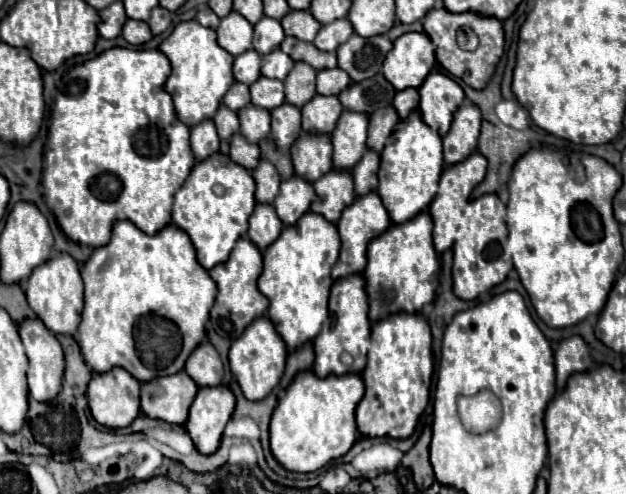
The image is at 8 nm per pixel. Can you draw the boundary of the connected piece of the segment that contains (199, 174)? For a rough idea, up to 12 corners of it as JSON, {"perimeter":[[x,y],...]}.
{"perimeter":[[218,152],[176,190],[172,222],[198,262],[246,234],[252,174]]}

